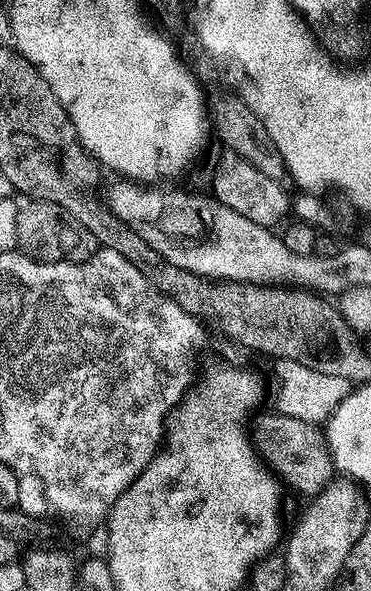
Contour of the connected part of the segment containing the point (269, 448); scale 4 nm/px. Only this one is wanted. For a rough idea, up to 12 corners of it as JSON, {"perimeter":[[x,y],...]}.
{"perimeter":[[264,415],[250,442],[289,488],[314,497],[332,478],[315,427]]}

